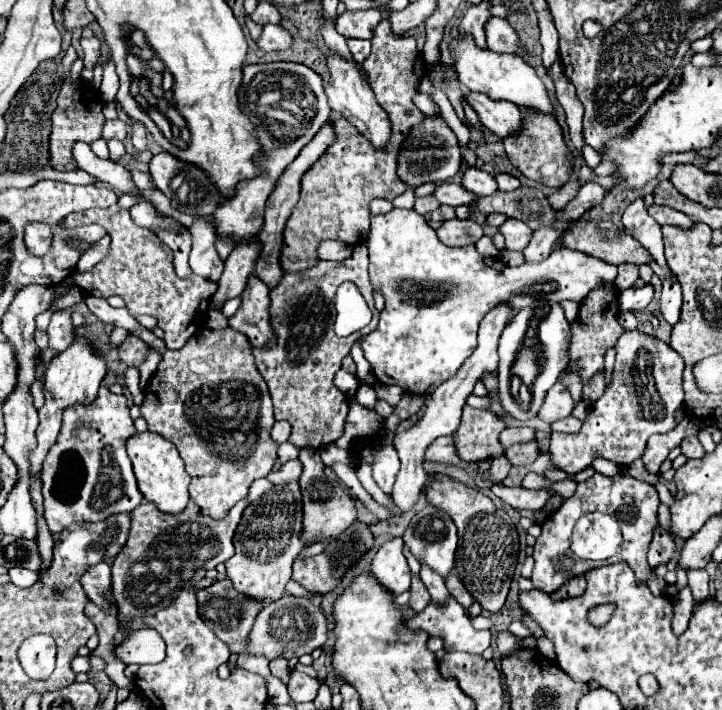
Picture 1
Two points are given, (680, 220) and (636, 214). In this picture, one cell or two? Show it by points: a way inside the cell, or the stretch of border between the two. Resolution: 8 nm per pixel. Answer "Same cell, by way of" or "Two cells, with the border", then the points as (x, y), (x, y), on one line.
Two cells, with the border (648, 209), (649, 215), (651, 215), (651, 217), (655, 221), (657, 221), (659, 225), (662, 226)

